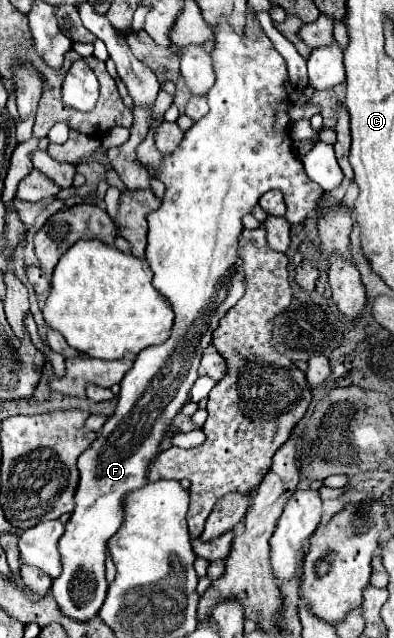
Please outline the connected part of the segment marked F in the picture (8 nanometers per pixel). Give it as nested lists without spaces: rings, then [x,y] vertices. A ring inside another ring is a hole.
[[[247,17],[245,35],[237,35],[229,23],[221,19],[215,27],[217,45],[211,53],[213,69],[215,69],[215,85],[211,87],[207,101],[209,113],[199,119],[189,131],[183,133],[181,143],[171,155],[165,155],[157,169],[145,167],[151,175],[157,175],[159,181],[165,183],[163,205],[153,211],[147,233],[147,249],[145,259],[153,271],[153,287],[171,303],[175,311],[175,325],[169,339],[161,345],[143,349],[131,371],[121,381],[119,403],[113,417],[107,419],[103,429],[99,431],[97,441],[93,441],[91,449],[87,449],[79,457],[79,473],[81,481],[75,493],[75,511],[65,527],[65,533],[59,539],[59,555],[63,571],[57,579],[53,579],[51,595],[57,601],[59,611],[65,617],[77,621],[89,621],[97,615],[105,601],[107,581],[105,581],[105,547],[107,539],[121,527],[123,523],[123,507],[121,499],[127,491],[137,489],[147,483],[149,461],[157,457],[159,441],[165,429],[171,425],[175,415],[185,405],[189,391],[195,383],[199,361],[203,351],[211,343],[213,331],[219,327],[221,317],[241,299],[245,293],[241,259],[237,255],[237,239],[243,231],[241,217],[251,213],[251,207],[259,201],[259,197],[269,189],[281,189],[287,205],[289,223],[303,223],[303,219],[317,207],[317,199],[323,195],[323,189],[313,183],[297,155],[293,153],[293,143],[289,143],[287,127],[289,115],[287,109],[291,105],[287,93],[287,65],[281,53],[273,47],[271,39],[261,31],[259,23]]]

